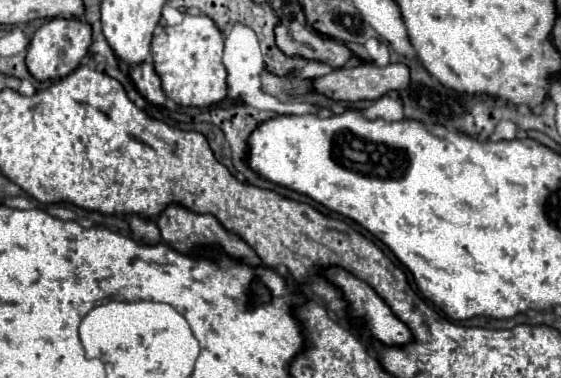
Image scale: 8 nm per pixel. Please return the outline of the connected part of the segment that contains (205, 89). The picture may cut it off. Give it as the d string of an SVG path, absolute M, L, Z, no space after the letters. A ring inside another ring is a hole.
M184 16L184 22L178 26L158 28L152 38L152 62L154 70L162 80L162 90L180 106L212 106L226 98L226 70L222 64L222 32L216 24L200 16Z

